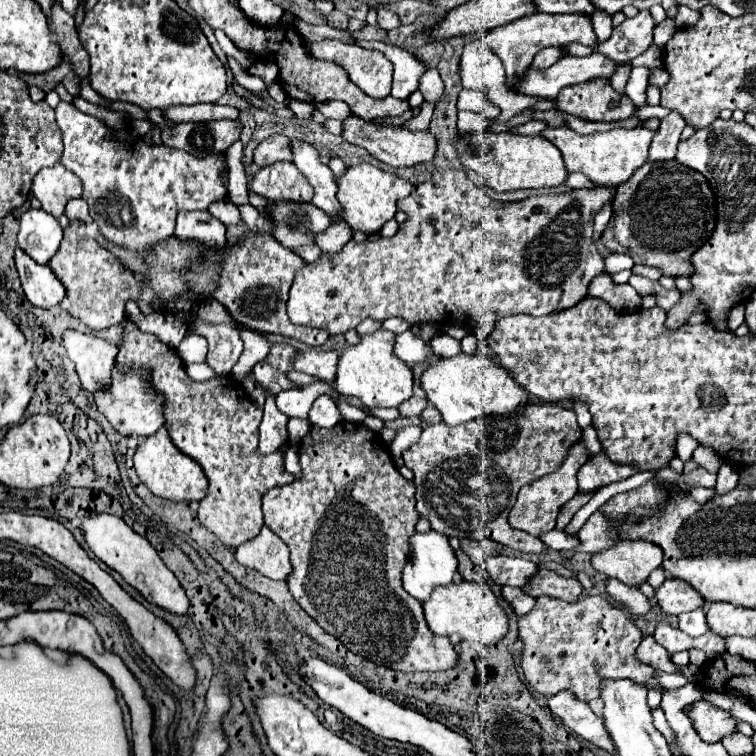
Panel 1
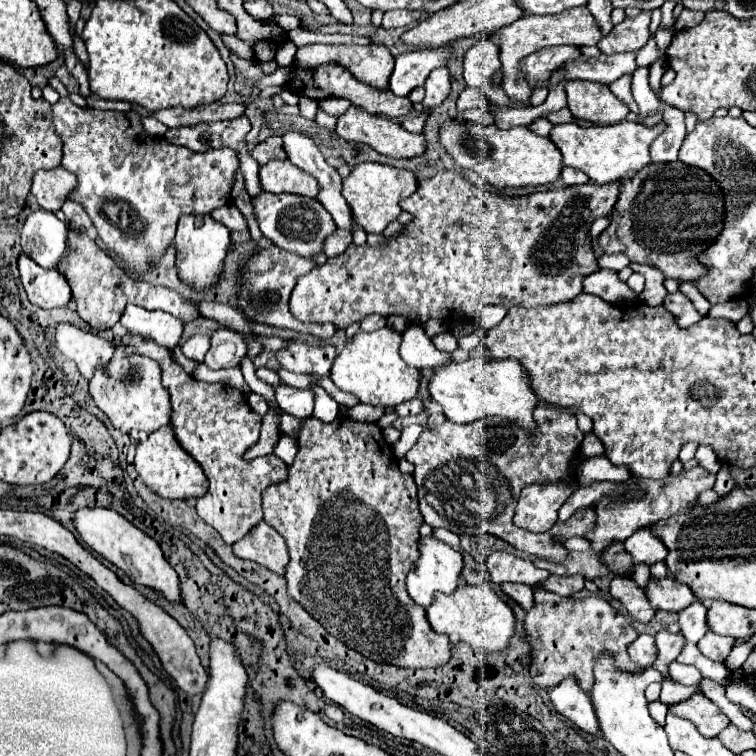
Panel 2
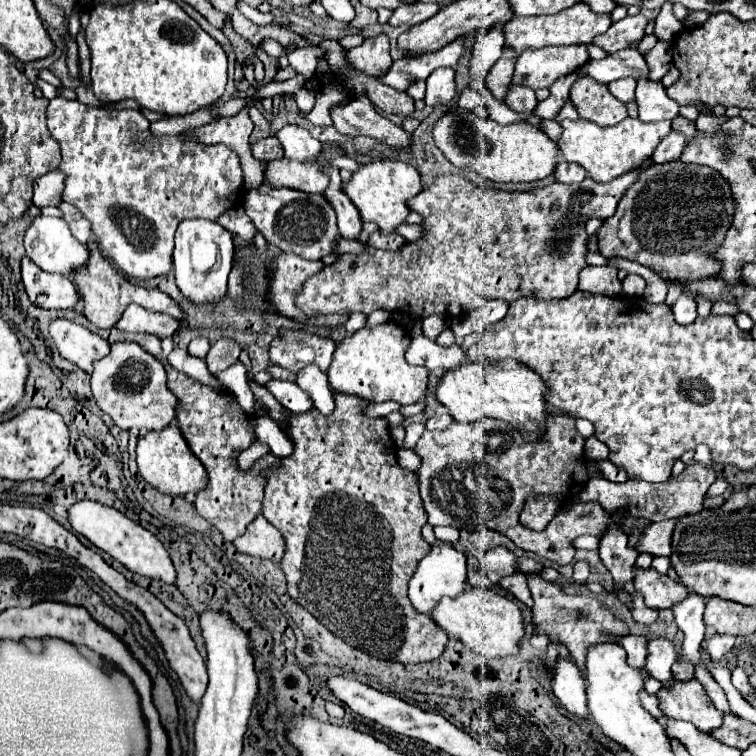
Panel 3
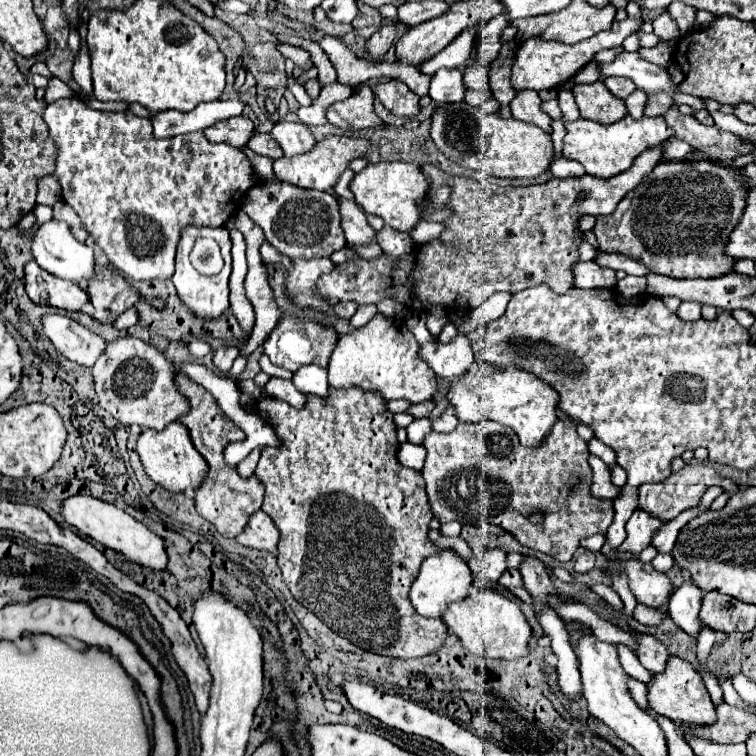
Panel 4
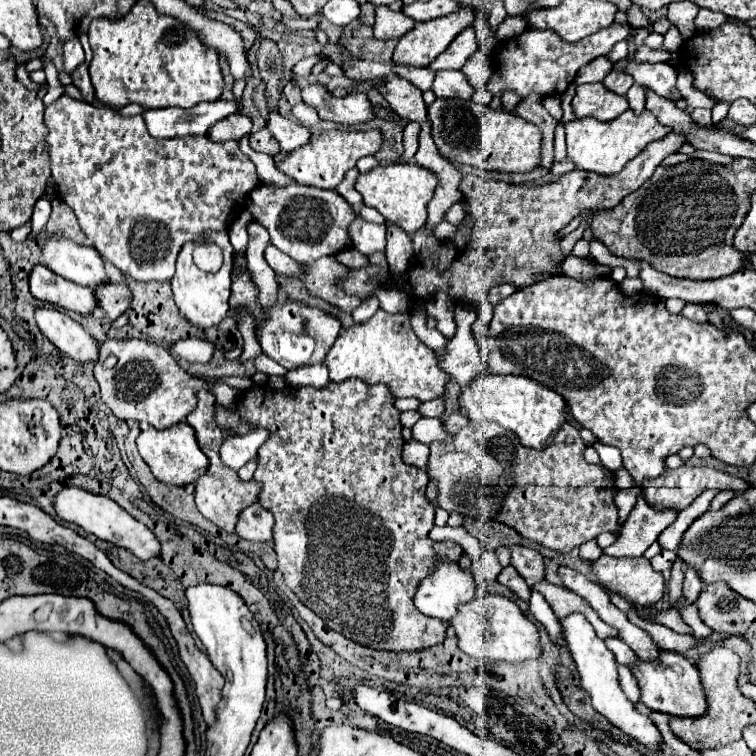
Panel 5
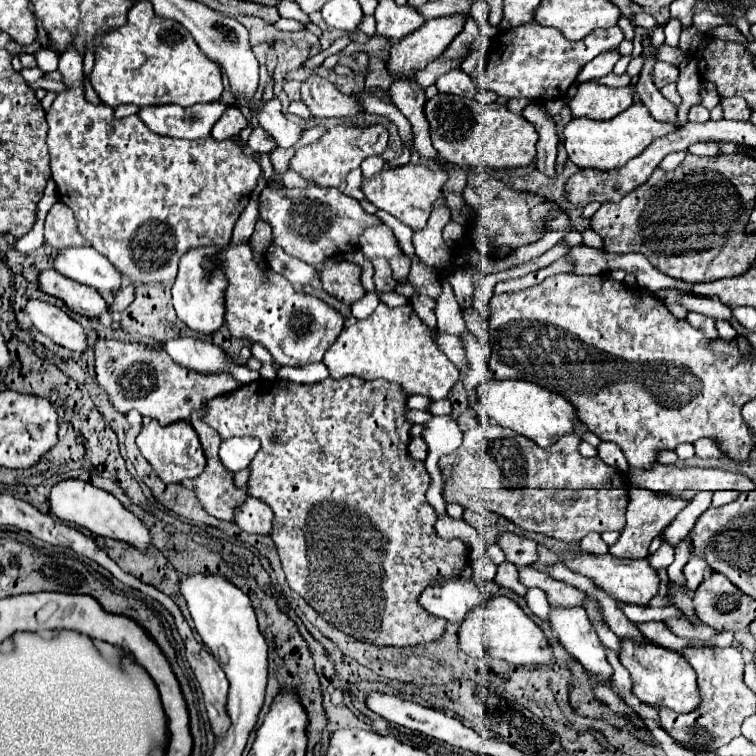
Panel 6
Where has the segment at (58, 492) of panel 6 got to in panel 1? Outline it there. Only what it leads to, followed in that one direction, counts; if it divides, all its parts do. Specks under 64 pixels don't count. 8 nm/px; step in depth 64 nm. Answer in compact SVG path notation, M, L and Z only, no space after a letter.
M112 514L86 516L82 522L82 534L90 550L94 552L94 556L102 560L108 568L118 572L134 590L142 594L144 600L160 606L170 614L188 616L188 598L184 594L184 588L176 580L176 576L166 568L166 564L160 560L152 544L144 536L136 534L122 518Z

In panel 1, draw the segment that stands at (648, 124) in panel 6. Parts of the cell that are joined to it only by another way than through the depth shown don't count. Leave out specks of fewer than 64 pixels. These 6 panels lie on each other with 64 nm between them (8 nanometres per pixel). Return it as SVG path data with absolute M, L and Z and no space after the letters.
M568 126L544 128L540 132L540 136L550 140L562 152L568 172L580 172L580 174L588 176L596 186L614 186L614 188L624 184L642 164L646 164L648 148L650 148L654 134L656 132L648 130L648 128L634 128L634 130L618 128L618 130L582 136L574 130L570 130Z

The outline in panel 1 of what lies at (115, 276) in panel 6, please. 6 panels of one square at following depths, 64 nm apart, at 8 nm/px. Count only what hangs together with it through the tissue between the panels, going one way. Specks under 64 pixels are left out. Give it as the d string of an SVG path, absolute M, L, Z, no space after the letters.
M30 208L20 216L18 246L38 264L48 264L58 252L60 240L62 228L58 220L42 208Z

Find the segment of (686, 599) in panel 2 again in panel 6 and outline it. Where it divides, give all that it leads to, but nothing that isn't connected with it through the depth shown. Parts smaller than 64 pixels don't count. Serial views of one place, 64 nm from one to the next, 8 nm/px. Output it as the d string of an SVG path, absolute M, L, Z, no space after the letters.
M578 550L578 556L568 556L564 560L564 564L584 576L588 576L600 590L608 592L612 598L616 598L618 602L626 602L626 604L640 604L646 606L656 594L658 594L658 574L656 570L648 564L646 558L642 560L618 560L612 554L602 554L602 556L588 556L584 552Z

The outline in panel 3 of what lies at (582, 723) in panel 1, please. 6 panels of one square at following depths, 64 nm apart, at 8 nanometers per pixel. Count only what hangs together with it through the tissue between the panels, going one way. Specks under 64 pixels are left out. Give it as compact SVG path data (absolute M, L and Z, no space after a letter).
M556 644L558 650L558 672L552 682L552 694L558 704L564 706L576 718L590 720L590 712L586 706L586 686L578 668L568 660L568 652L562 644Z

